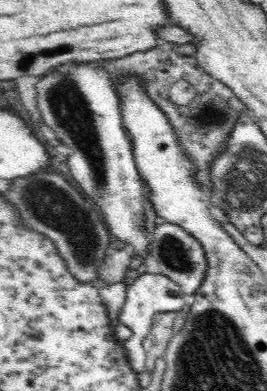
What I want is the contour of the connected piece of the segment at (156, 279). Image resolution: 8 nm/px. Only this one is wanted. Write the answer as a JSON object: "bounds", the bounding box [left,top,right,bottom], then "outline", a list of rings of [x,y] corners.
{"bounds":[118,273,187,372],"outline":[[[143,273],[138,275],[133,281],[129,281],[125,289],[125,303],[121,307],[118,315],[118,322],[127,324],[131,329],[132,335],[125,341],[120,341],[126,353],[127,362],[133,370],[145,372],[145,351],[142,346],[143,339],[150,331],[153,315],[161,311],[179,311],[186,306],[187,295],[181,291],[181,288],[169,277],[165,277],[159,273]]]}

